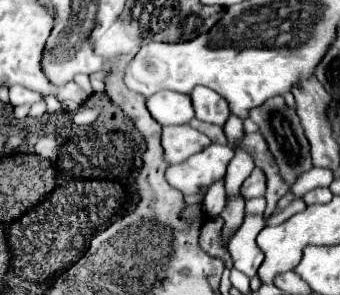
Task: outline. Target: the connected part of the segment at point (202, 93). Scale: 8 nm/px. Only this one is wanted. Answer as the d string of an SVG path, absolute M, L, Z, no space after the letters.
M196 86L190 98L192 98L192 106L198 120L224 126L224 122L230 116L230 108L220 94L216 94L214 90L208 90L206 86Z

